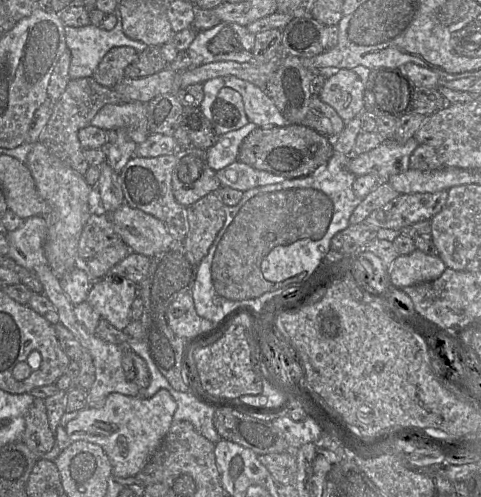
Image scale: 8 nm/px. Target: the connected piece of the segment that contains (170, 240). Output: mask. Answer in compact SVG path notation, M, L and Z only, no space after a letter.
M127 204L109 214L122 242L135 253L153 258L176 243L166 223Z

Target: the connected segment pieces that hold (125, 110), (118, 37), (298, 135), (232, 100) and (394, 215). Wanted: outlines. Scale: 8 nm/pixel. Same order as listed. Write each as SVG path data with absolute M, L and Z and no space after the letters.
M138 101L103 106L90 125L109 130L125 130L137 144L143 143L149 136L147 105Z
M118 7L114 14L117 23L111 30L100 29L91 23L82 27L65 26L66 47L71 52L70 80L92 77L102 58L113 47L129 46L138 53L147 48L147 44L124 34Z
M302 124L257 127L242 141L237 160L255 169L266 171L285 179L308 176L322 169L334 149L331 140L311 127Z
M228 87L219 91L208 113L219 135L238 130L249 122L241 94Z
M448 190L435 193L399 194L364 220L370 226L399 231L410 224L431 220L444 207Z

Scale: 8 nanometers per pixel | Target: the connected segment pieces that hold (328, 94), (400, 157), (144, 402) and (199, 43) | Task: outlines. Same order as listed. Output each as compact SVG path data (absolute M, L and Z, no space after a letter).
M338 69L325 79L319 97L347 122L364 111L366 79L367 75L359 75L353 69Z
M415 137L402 144L394 139L384 140L369 152L352 155L348 170L355 176L373 174L379 181L387 182L390 176L410 168L410 156L418 145Z
M160 389L151 398L111 393L102 406L79 411L77 417L65 426L65 431L71 442L87 441L99 445L109 459L112 475L135 477L160 447L176 409L177 403L166 389Z
M220 22L211 29L199 31L187 52L194 67L219 61L246 63L253 61L252 50L254 43L255 35L246 26L237 23Z

